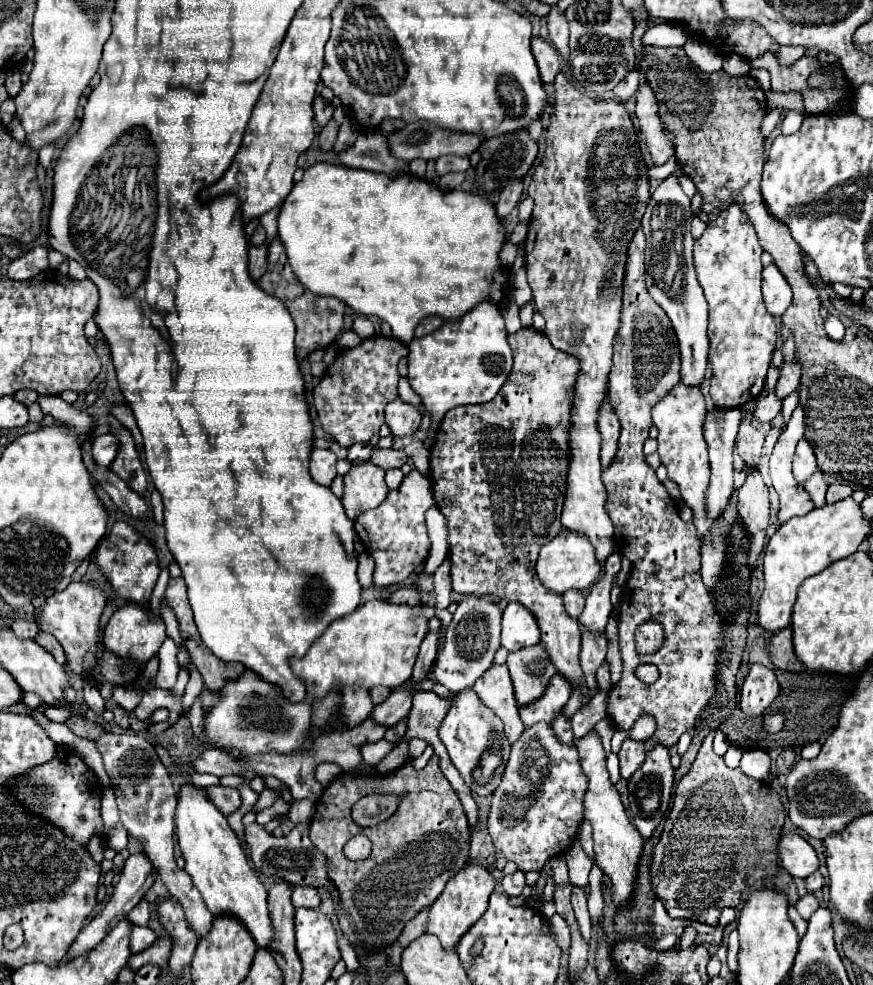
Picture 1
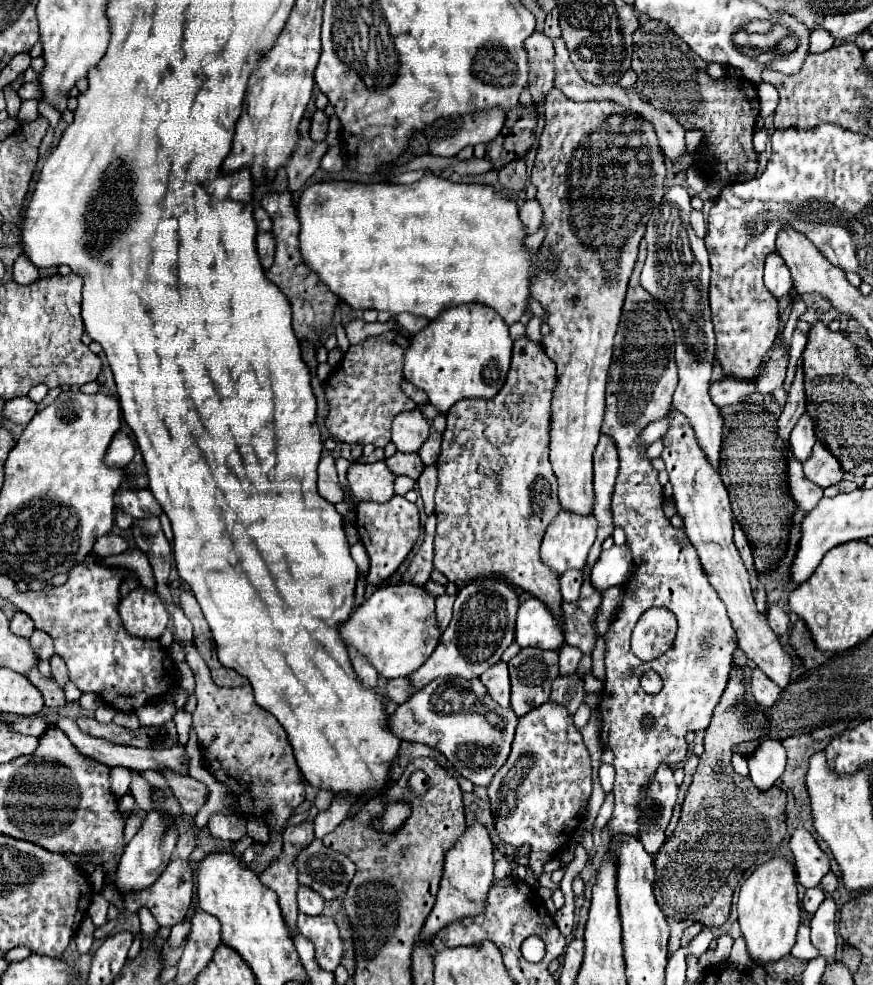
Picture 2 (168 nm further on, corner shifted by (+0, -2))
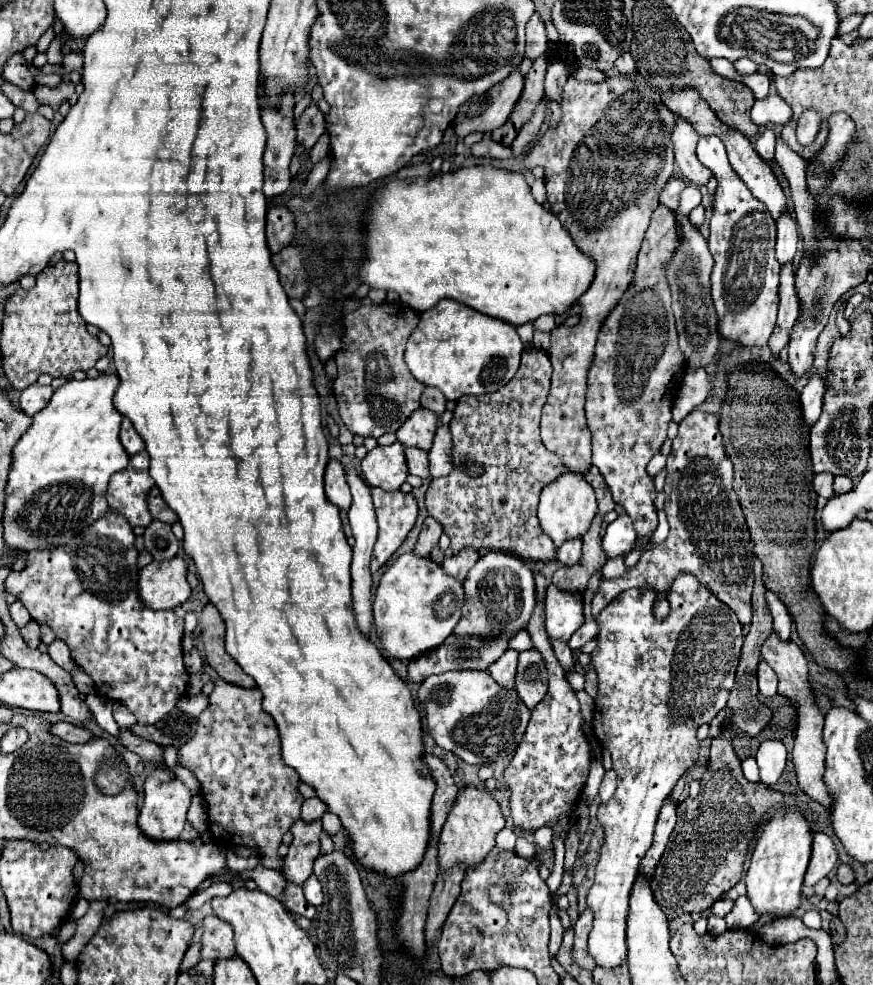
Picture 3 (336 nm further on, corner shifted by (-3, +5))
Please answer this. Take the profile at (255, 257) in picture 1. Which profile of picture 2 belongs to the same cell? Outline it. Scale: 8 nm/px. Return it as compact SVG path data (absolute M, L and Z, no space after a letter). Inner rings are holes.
M259 232L257 234L257 252L259 252L263 268L269 270L273 264L273 258L275 258L275 240L273 240L271 232Z

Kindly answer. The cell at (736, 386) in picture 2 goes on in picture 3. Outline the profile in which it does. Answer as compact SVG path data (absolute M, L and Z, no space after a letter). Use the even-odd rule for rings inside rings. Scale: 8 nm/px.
M705 369L687 372L672 406L673 421L680 423L686 417L686 413L704 403L710 395L710 389L712 383Z

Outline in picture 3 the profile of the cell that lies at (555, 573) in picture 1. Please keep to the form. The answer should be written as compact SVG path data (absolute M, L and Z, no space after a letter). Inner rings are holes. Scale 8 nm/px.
M562 473L560 479L556 479L544 487L544 491L540 495L540 505L538 505L538 519L540 519L542 531L554 541L556 547L560 547L566 541L584 537L588 533L592 519L596 515L596 509L598 509L598 505L596 505L596 495L594 495L592 485L588 481L584 481L582 475Z

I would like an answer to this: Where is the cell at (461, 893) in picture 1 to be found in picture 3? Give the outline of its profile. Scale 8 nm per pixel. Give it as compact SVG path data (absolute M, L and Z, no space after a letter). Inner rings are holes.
M466 787L464 791L460 791L440 833L438 843L440 873L444 875L448 873L448 869L456 865L464 865L464 869L480 865L480 861L484 861L484 857L494 849L494 839L502 827L504 827L504 815L500 811L498 801L490 793L478 791L474 787Z

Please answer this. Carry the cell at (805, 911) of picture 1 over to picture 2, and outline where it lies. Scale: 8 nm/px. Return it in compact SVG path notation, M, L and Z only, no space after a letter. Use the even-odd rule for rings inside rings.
M817 886L817 888L813 888L813 890L807 890L807 894L805 894L805 898L803 898L803 908L805 908L807 912L815 912L823 900L825 900L825 894L823 894L823 890Z

